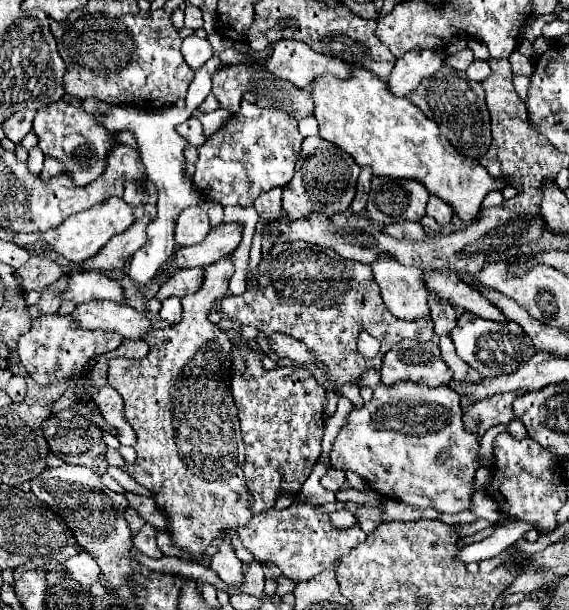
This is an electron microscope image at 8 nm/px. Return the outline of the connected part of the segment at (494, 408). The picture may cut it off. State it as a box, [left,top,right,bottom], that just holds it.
[462,392,522,438]

